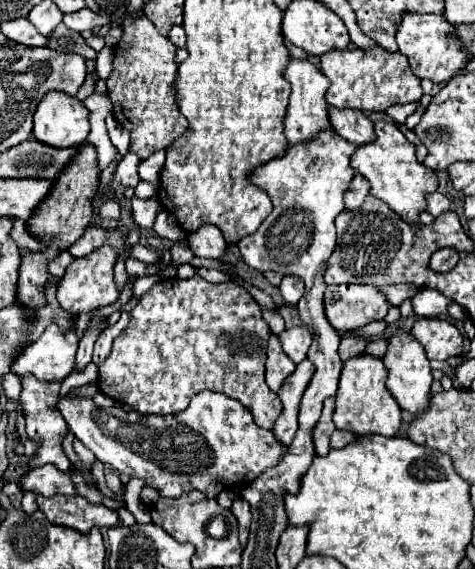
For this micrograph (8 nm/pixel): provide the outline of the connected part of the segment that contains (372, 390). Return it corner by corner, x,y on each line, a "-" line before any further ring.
358,354
354,358
348,358
344,362
340,384
336,392
336,408
334,408
334,424
340,430
352,430
358,436
364,434
382,434
382,436
394,436
400,430
402,416
400,406
392,398
392,394
386,388
388,370
384,366
384,360
380,356
372,354

